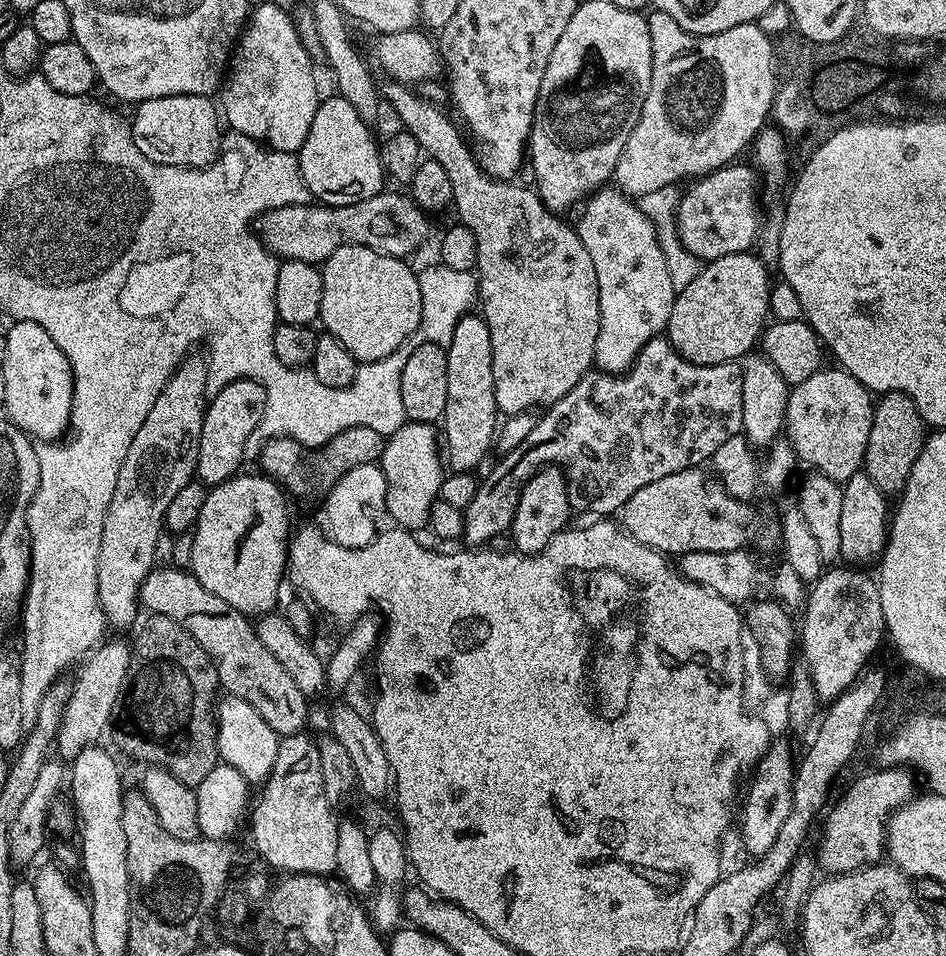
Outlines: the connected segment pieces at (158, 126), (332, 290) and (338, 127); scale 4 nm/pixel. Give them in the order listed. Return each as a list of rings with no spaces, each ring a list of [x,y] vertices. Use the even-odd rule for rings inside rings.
[[[174,94],[150,98],[137,103],[134,110],[136,113],[130,116],[134,146],[138,146],[150,162],[179,168],[204,168],[220,155],[222,116],[209,97]]]
[[[343,244],[338,246],[338,250],[334,250],[334,254],[330,254],[330,258],[325,260],[322,265],[324,277],[322,278],[322,306],[320,307],[319,323],[324,324],[323,331],[327,335],[334,337],[342,346],[346,346],[346,350],[350,350],[350,354],[358,362],[369,364],[378,358],[386,358],[386,354],[394,354],[394,350],[398,350],[403,344],[409,343],[415,337],[420,319],[422,318],[422,290],[418,290],[418,275],[408,265],[407,259],[398,256],[387,256],[381,252],[370,250],[366,246],[358,246],[357,244]]]
[[[339,94],[321,99],[314,114],[314,122],[310,122],[310,134],[306,134],[306,142],[298,153],[300,173],[308,187],[308,195],[313,201],[328,205],[329,208],[350,206],[354,202],[362,202],[366,198],[374,198],[385,191],[386,173],[382,159],[382,148],[372,137],[370,124],[358,116],[353,105]]]

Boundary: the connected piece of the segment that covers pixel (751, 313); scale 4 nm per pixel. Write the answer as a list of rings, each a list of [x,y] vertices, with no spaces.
[[[751,251],[726,254],[717,260],[707,261],[694,280],[676,293],[676,301],[670,310],[666,329],[672,349],[695,364],[731,364],[747,356],[757,347],[769,319],[768,299],[772,292],[768,289],[767,271],[769,269],[764,261]]]

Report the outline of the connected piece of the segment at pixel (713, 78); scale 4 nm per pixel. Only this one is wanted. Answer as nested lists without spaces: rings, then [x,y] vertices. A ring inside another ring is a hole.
[[[652,10],[647,13],[647,17],[650,26],[650,46],[652,47],[650,86],[646,94],[646,102],[642,102],[642,114],[630,134],[630,138],[626,138],[626,146],[618,158],[618,166],[614,173],[615,187],[619,188],[624,195],[633,198],[653,193],[654,190],[659,190],[662,187],[679,185],[680,180],[686,179],[687,176],[692,176],[691,178],[706,176],[710,172],[715,172],[718,168],[733,163],[739,157],[736,155],[743,148],[745,151],[751,145],[757,133],[760,132],[760,129],[769,123],[774,94],[776,93],[776,65],[772,58],[773,41],[754,22],[742,26],[730,26],[730,30],[722,30],[718,34],[699,36],[693,32],[687,32],[682,26],[678,26],[678,22],[674,22],[674,18],[670,18],[670,14],[665,12]]]

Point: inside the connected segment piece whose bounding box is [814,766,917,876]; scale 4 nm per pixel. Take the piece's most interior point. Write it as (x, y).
(854, 836)

